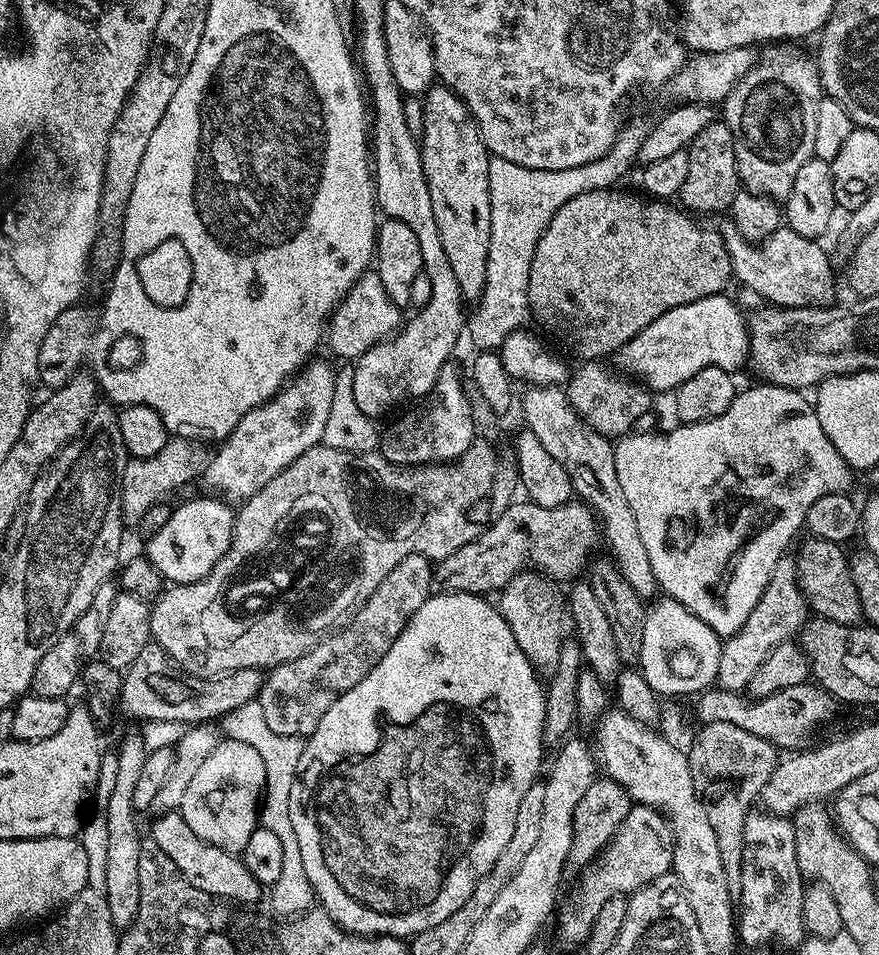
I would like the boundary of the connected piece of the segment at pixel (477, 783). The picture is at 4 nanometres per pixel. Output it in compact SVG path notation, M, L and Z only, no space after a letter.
M436 592L429 596L426 602L422 602L422 606L418 606L418 610L410 618L410 622L404 627L402 634L398 634L398 638L390 646L390 650L386 650L386 654L380 659L378 666L374 666L374 670L370 670L370 674L366 674L366 678L362 678L362 682L358 682L358 686L354 686L354 690L346 690L346 694L342 694L342 698L338 698L338 702L334 702L334 706L330 706L330 710L326 710L326 714L322 714L322 722L318 722L312 735L304 740L302 758L298 762L298 774L294 786L290 790L290 822L294 822L294 835L298 837L298 850L302 850L302 867L306 870L306 878L310 882L319 907L328 913L329 918L335 924L339 924L347 932L355 932L357 936L411 938L422 930L430 930L430 926L438 926L438 922L446 922L446 918L450 918L450 914L454 914L454 910L458 910L458 906L462 906L462 902L466 902L466 898L470 898L470 894L474 894L474 886L478 886L478 882L490 871L494 862L498 862L498 854L502 854L506 842L510 842L510 834L514 834L514 821L518 819L518 805L521 804L526 790L530 790L530 786L537 783L539 776L536 775L540 772L540 759L543 758L544 751L546 751L544 742L544 693L546 688L541 677L534 670L534 666L522 654L522 648L518 646L518 642L514 642L514 634L499 607L495 603L487 604L484 600L487 599L483 595L474 592Z

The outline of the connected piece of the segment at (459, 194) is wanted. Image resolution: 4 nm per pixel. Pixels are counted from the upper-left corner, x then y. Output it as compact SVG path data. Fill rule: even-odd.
M439 82L433 83L423 93L424 124L422 136L418 140L420 161L426 174L426 186L430 194L430 202L434 206L434 222L438 226L438 238L442 238L442 250L446 250L446 258L454 270L454 278L458 278L458 290L462 290L465 301L476 302L486 286L486 262L490 245L490 186L488 177L488 161L490 153L482 142L482 134L478 130L476 120L464 101L456 93Z

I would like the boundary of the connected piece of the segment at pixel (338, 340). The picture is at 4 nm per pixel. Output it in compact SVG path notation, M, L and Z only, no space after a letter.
M369 270L357 278L352 289L340 299L340 303L332 311L326 321L326 348L336 356L341 356L344 362L355 361L370 346L380 340L386 340L399 329L402 323L401 305L390 302L386 290L382 290L382 282L374 270Z

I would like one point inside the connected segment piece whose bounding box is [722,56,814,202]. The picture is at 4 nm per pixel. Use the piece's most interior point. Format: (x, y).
(768, 155)

